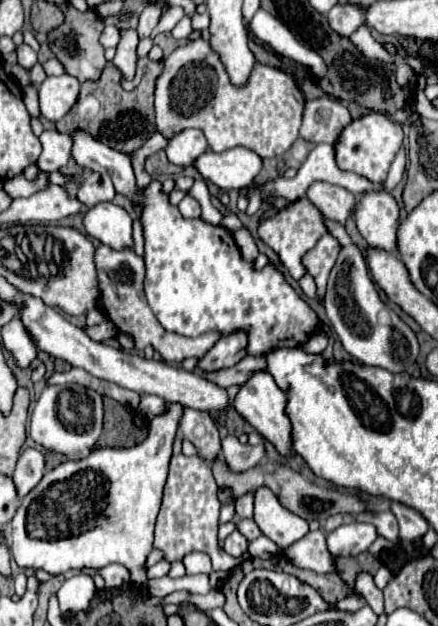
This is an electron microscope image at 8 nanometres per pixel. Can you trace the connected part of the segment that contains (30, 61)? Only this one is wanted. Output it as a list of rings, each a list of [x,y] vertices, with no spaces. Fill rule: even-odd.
[[[25,43],[17,47],[17,57],[19,57],[19,65],[27,71],[31,71],[31,67],[37,63],[37,53]]]

